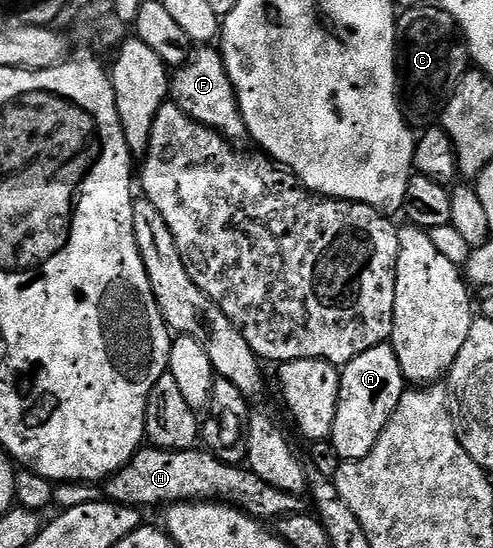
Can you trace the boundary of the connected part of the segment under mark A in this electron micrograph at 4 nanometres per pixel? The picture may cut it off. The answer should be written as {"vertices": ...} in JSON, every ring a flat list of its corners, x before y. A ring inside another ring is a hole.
{"vertices":[[388,343,374,345,374,349,366,349,366,353,362,353,351,359,349,363,343,364,340,373,338,413,334,417,334,429,330,440,330,446,341,455,339,457,341,460,361,459,366,457,366,453,370,453,370,449,374,449,382,429,386,429,386,425,392,420,394,409,398,409,398,401,404,396,405,390,406,380,398,365,398,357]]}

